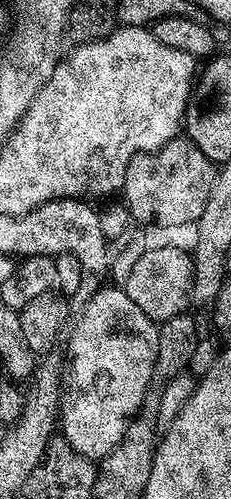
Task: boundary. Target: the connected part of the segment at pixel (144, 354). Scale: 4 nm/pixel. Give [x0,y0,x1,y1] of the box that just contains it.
[59,286,159,460]

